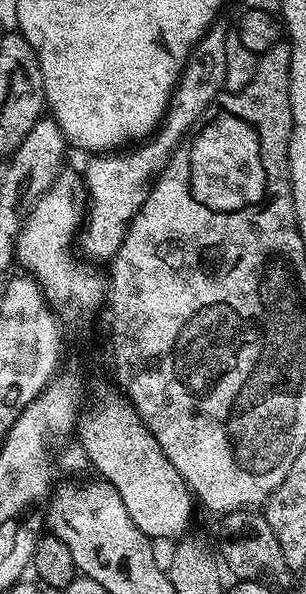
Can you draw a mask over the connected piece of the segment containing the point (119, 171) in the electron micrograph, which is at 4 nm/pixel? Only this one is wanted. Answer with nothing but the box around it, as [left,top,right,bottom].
[84,24,228,259]

